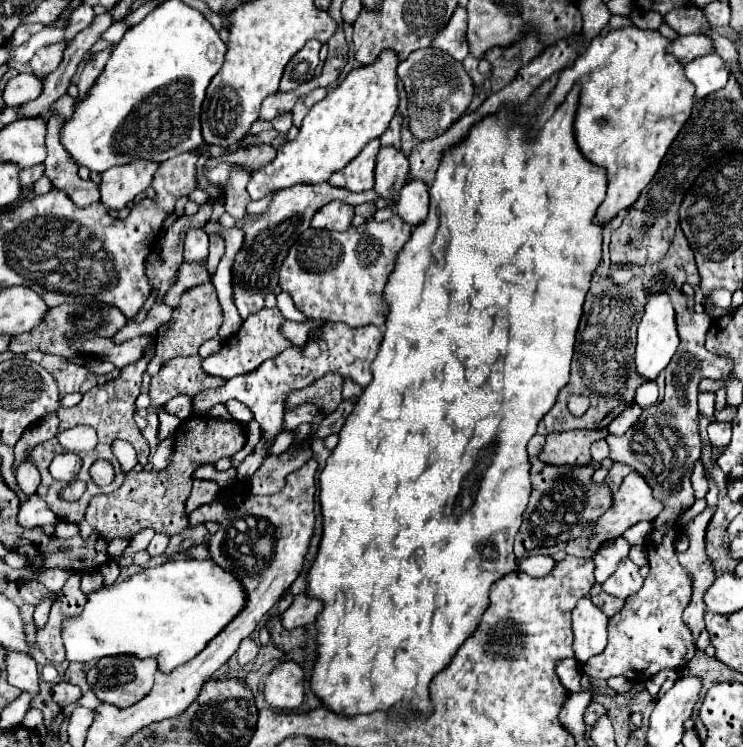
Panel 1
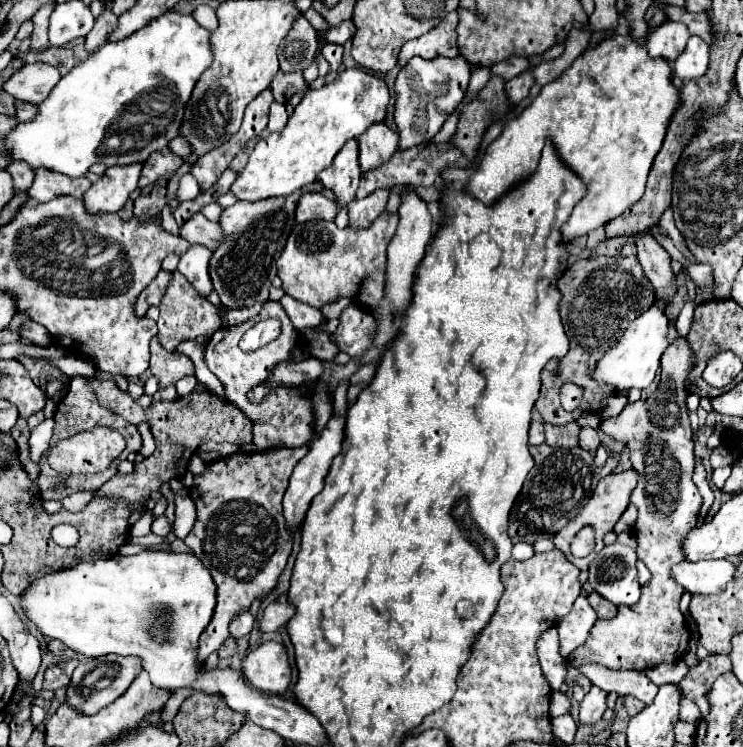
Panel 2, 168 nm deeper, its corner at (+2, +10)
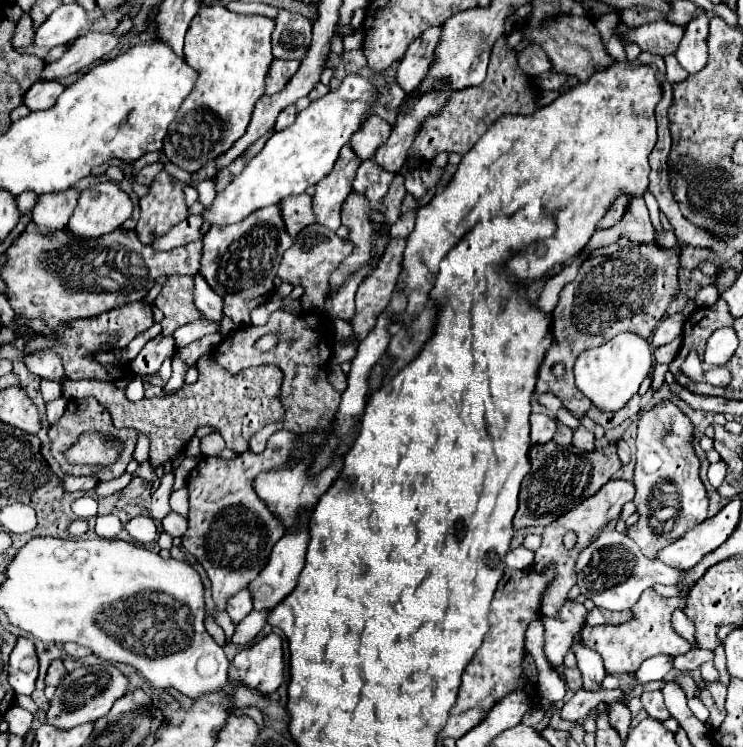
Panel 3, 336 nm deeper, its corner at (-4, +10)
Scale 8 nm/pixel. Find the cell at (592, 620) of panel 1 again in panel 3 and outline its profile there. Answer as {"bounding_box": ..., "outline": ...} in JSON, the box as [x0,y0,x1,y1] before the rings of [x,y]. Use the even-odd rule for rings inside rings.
{"bounding_box":[545,601,587,667],"outline":[[[567,601],[555,619],[545,617],[545,657],[551,665],[563,667],[563,659],[571,649],[575,635],[583,629],[587,609],[577,601]]]}

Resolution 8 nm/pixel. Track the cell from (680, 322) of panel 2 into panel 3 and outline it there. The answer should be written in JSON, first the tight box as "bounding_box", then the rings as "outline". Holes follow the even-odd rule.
{"bounding_box":[651,364,668,392],"outline":[[[668,364],[664,365],[655,365],[652,371],[652,383],[651,389],[653,392],[656,392],[661,388],[662,384],[665,381],[665,374],[668,372]]]}

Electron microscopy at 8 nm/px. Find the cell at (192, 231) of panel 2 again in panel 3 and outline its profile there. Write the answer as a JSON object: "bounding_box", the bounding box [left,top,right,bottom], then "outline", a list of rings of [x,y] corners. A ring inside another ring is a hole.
{"bounding_box":[153,215,203,251],"outline":[[[189,215],[185,221],[177,223],[167,235],[157,237],[153,241],[153,247],[159,249],[159,251],[169,251],[169,249],[187,245],[191,241],[201,241],[203,239],[201,225],[203,225],[203,217],[201,215]]]}

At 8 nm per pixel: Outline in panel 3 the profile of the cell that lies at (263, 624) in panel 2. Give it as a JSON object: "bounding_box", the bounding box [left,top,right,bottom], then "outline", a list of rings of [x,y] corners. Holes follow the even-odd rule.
{"bounding_box":[233,611,271,645],"outline":[[[251,611],[237,627],[233,633],[233,643],[239,645],[249,645],[253,639],[259,635],[259,631],[267,625],[267,617],[271,611]]]}

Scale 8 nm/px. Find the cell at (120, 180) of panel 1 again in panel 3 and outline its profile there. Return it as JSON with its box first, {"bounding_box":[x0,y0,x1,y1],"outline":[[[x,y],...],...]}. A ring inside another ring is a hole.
{"bounding_box":[67,181,133,237],"outline":[[[113,181],[97,183],[79,195],[67,229],[77,237],[99,237],[123,225],[133,213],[131,197]]]}

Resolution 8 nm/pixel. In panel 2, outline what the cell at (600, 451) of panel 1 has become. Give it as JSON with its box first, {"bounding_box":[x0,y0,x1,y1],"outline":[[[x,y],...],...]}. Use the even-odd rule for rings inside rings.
{"bounding_box":[579,427,601,453],"outline":[[[583,427],[581,433],[579,433],[579,447],[589,451],[589,453],[593,453],[599,445],[601,445],[601,441],[599,441],[597,431],[591,429],[591,427]]]}

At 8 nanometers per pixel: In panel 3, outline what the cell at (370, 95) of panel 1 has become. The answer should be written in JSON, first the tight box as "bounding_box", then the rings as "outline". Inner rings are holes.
{"bounding_box":[203,73,379,225],"outline":[[[357,73],[347,75],[337,91],[329,91],[327,95],[311,101],[311,105],[297,115],[291,127],[275,131],[263,151],[253,157],[223,191],[217,193],[213,207],[203,211],[203,219],[211,225],[237,223],[261,207],[279,203],[283,197],[305,193],[307,187],[319,183],[327,173],[331,173],[341,147],[349,143],[355,131],[361,129],[377,99],[379,91],[371,81]]]}

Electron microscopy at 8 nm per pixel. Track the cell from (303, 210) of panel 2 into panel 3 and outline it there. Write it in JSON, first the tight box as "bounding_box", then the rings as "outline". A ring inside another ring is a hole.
{"bounding_box":[279,193,315,237],"outline":[[[307,193],[285,197],[279,205],[281,205],[281,213],[291,237],[295,237],[303,227],[315,223],[315,211],[311,209],[313,197],[309,197]]]}

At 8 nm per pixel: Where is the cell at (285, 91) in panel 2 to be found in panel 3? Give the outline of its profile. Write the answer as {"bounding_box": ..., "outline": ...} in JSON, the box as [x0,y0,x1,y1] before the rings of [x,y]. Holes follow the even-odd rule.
{"bounding_box":[265,59,299,95],"outline":[[[275,59],[271,69],[269,69],[269,75],[267,75],[267,91],[265,91],[265,95],[279,93],[289,83],[289,79],[297,73],[297,69],[299,69],[297,59],[291,59],[291,61]]]}

